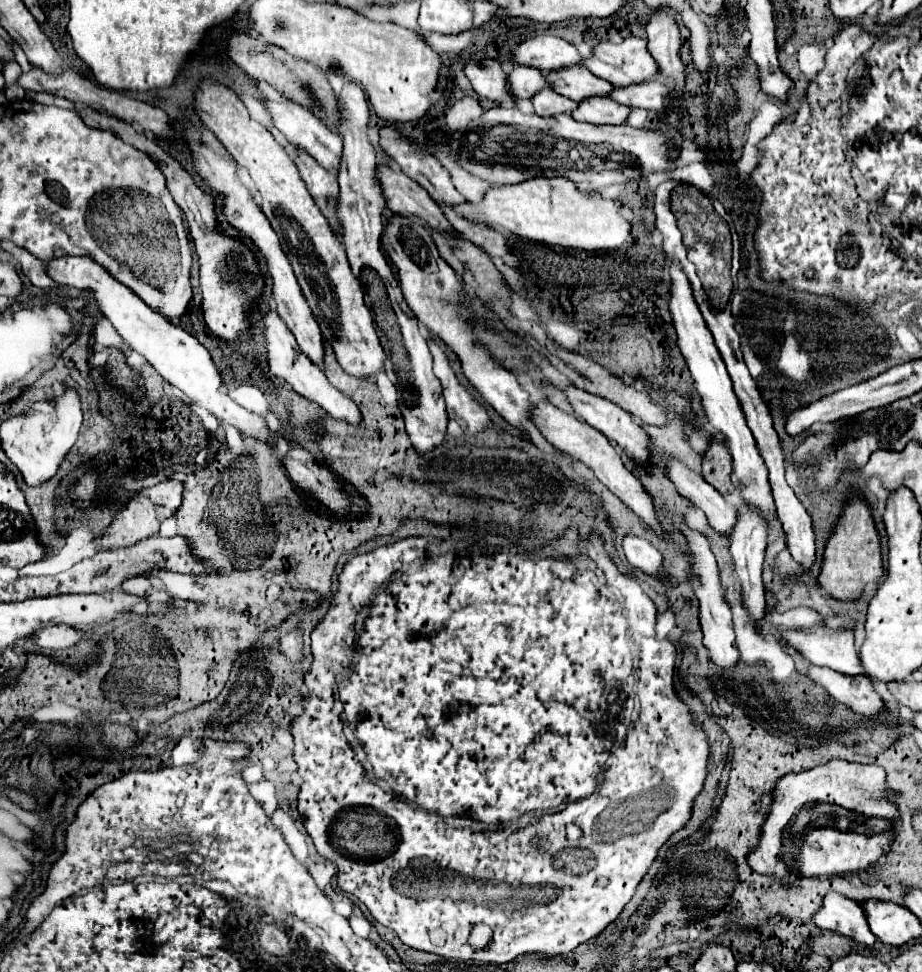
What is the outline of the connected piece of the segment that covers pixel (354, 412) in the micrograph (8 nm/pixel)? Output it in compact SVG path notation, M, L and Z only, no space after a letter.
M274 309L264 315L264 323L266 323L266 349L268 349L270 371L276 377L282 377L284 381L288 381L294 387L294 391L298 391L300 395L306 395L306 399L310 399L312 403L318 403L318 407L322 407L330 417L342 419L346 423L362 425L364 419L358 405L350 397L346 397L342 391L338 391L334 385L330 385L326 375L322 375L322 371L314 363L310 363L310 359L298 349L294 335L286 329L284 321L278 317Z

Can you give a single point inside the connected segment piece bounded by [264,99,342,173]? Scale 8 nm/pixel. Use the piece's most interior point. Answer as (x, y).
(303, 130)

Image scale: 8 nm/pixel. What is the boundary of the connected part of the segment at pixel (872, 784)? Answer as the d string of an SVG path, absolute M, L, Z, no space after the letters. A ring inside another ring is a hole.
M842 759L782 777L760 843L748 855L750 867L764 877L794 885L800 877L830 877L876 865L892 849L896 827L902 823L896 803L890 803L890 791L886 795L882 791L886 791L882 767ZM866 827L874 827L874 833L864 835Z

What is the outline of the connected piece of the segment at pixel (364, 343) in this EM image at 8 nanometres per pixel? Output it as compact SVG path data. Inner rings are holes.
M212 81L200 83L196 93L196 111L202 123L214 131L238 165L244 165L256 183L256 189L262 195L264 215L276 231L282 251L292 263L298 285L322 329L324 341L332 347L340 367L354 377L374 377L384 371L386 353L382 351L370 309L364 305L362 285L350 269L344 245L336 237L328 219L320 213L286 149L250 117L244 103L228 87Z

